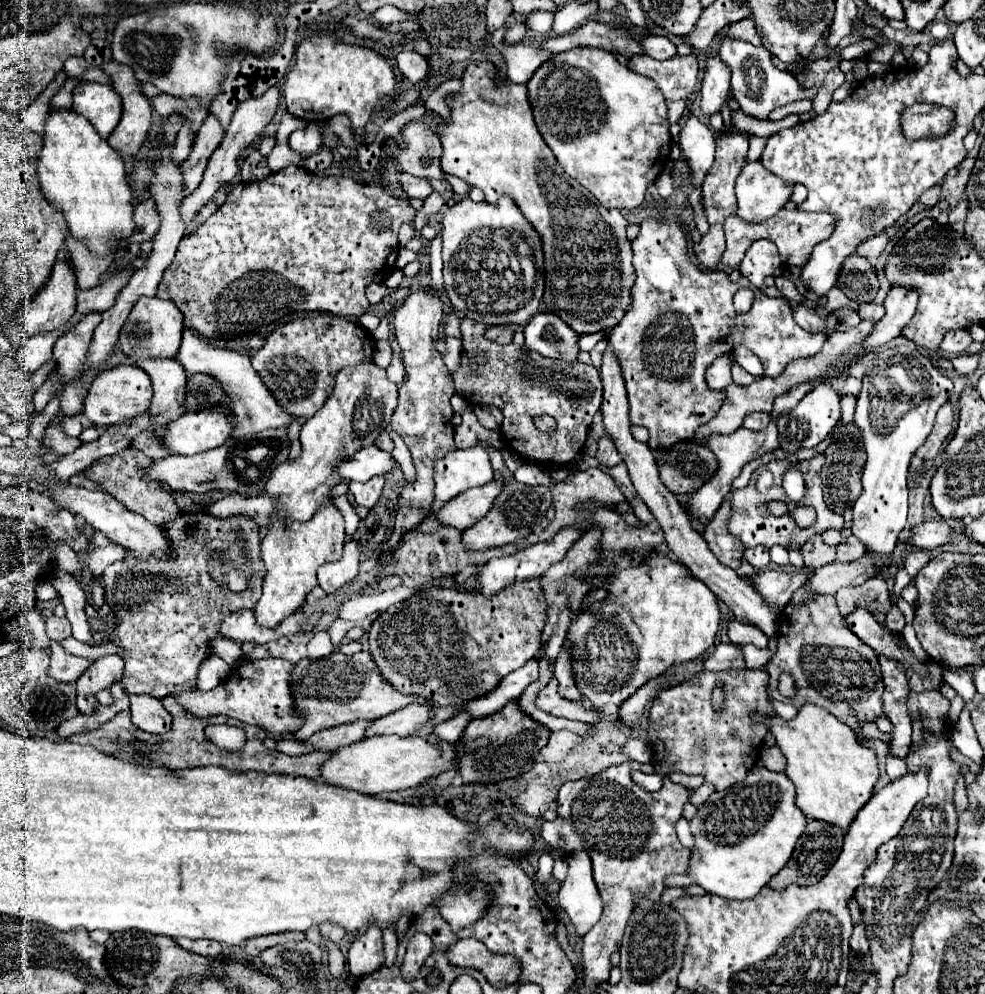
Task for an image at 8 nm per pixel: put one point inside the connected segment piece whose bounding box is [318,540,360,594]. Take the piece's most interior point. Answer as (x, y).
(331, 576)

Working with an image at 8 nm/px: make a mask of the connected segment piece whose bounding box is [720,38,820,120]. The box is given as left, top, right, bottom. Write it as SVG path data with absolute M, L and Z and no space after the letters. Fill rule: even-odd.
M724 38L720 48L720 58L732 70L732 94L734 94L734 100L740 104L740 110L746 116L752 116L758 120L768 120L774 108L784 106L788 102L812 100L814 94L817 94L820 89L820 86L814 86L812 90L804 90L792 74L782 72L772 64L770 52L764 46L752 46L748 42Z

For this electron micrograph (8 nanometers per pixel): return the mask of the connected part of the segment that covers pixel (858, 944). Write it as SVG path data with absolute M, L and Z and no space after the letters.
M860 920L856 926L854 926L854 934L850 938L850 948L854 952L858 952L860 956L864 956L868 952L868 938L864 934L864 922Z

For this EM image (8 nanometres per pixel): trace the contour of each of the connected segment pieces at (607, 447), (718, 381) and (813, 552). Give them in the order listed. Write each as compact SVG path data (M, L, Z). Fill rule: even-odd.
M604 434L604 436L600 438L600 442L598 442L596 460L598 460L600 466L606 466L606 468L612 468L612 466L616 466L616 464L622 462L620 452L616 450L612 438L608 438L606 434Z
M722 354L720 358L716 358L710 368L706 370L706 384L712 390L722 390L728 384L732 384L732 376L730 376L730 364L732 358L730 354Z
M816 534L802 546L802 554L804 554L804 564L808 568L820 568L824 564L834 562L836 546L828 546L822 540L822 534Z

